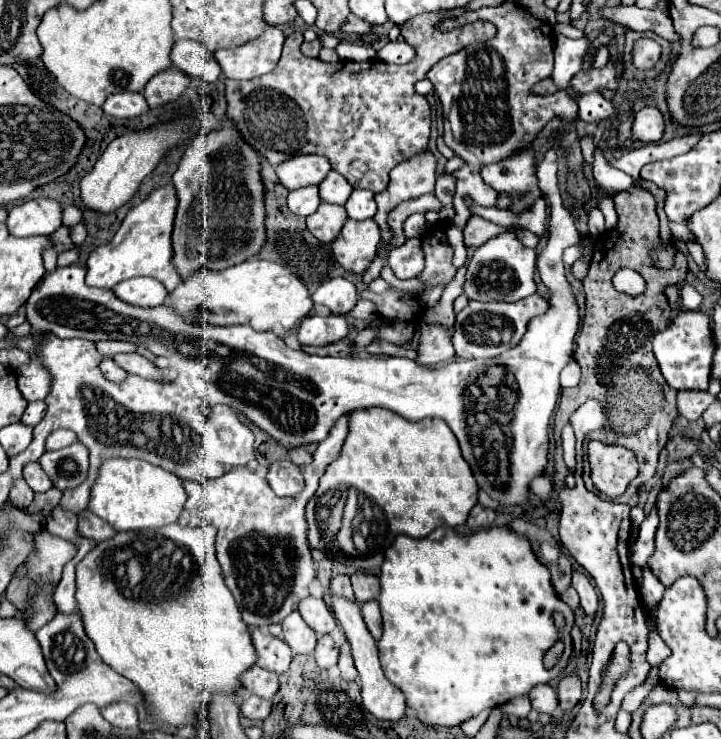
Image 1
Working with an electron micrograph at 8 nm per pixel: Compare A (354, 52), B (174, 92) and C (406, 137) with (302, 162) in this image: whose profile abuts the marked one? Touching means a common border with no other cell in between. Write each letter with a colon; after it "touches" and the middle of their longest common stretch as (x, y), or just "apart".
A: apart
B: apart
C: touches (305, 154)

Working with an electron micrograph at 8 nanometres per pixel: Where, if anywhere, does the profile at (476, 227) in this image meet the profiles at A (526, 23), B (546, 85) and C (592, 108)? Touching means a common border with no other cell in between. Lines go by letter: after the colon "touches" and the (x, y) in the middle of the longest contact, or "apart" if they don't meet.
A: touches (463, 234)
B: apart
C: apart

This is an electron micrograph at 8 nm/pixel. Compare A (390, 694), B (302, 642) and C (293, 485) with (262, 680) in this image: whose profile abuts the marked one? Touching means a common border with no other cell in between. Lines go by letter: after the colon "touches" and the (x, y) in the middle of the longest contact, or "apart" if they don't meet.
A: apart
B: apart
C: apart

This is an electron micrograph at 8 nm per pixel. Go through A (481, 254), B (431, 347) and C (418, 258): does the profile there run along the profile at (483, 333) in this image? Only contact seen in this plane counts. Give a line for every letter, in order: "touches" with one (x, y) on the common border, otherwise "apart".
A: touches (503, 301)
B: touches (453, 346)
C: apart

